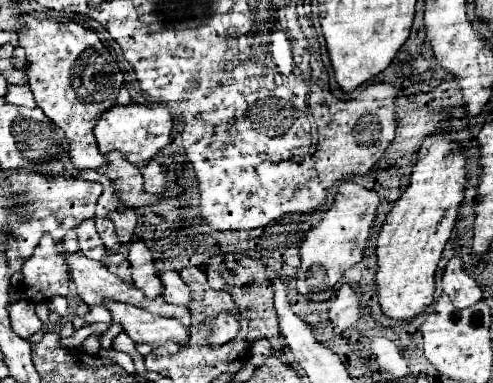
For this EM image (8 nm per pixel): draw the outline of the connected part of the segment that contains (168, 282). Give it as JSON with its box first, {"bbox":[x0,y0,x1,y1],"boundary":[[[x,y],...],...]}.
{"bbox":[159,271,191,305],"boundary":[[[159,271],[159,279],[165,285],[165,301],[173,305],[189,305],[191,303],[191,289],[181,279],[177,271]]]}

